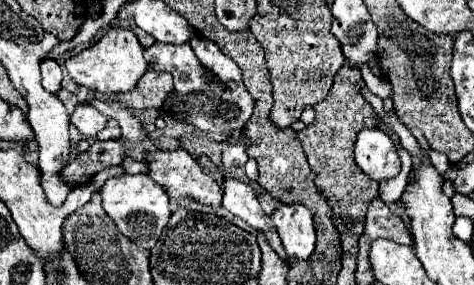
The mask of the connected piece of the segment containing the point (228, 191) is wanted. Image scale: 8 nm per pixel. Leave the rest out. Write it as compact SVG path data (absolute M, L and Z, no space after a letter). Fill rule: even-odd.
M224 176L224 198L222 198L222 204L226 210L230 210L232 214L240 216L242 220L246 220L252 228L258 228L258 230L264 230L268 238L268 242L272 244L272 248L282 256L286 258L286 252L280 244L280 238L272 226L272 220L268 214L264 214L264 210L260 208L260 202L258 202L258 196L256 196L256 190L252 188L252 184L246 184L242 180L236 180L232 176Z

